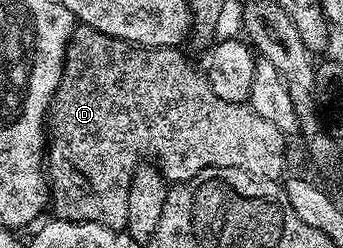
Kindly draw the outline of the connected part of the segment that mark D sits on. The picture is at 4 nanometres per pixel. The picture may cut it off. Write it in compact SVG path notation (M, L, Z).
M76 26L45 128L49 207L58 218L124 230L129 185L144 161L154 164L171 185L189 181L210 167L241 169L258 179L284 178L283 131L265 121L265 117L257 117L250 105L221 101L213 93L206 74L200 68L198 71L181 52L179 47L138 47L136 43L109 37L92 27Z

